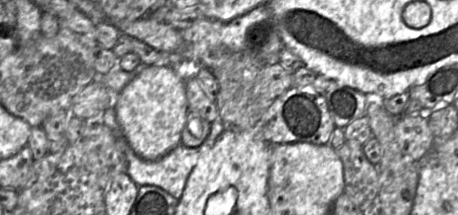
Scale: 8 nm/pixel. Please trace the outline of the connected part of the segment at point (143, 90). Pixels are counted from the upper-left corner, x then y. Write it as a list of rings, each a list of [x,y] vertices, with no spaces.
[[[147,65],[115,96],[114,109],[133,152],[144,160],[158,160],[181,143],[188,114],[185,80],[172,67]]]

